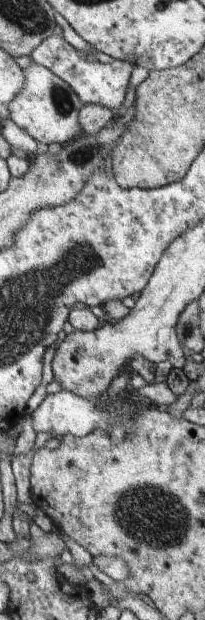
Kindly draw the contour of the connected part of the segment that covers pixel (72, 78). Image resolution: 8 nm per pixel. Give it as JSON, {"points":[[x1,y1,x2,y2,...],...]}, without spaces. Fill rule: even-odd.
{"points":[[52,34,45,40,39,49,36,49,30,57,32,62,47,67,70,84,76,95,82,100,83,105,96,104,104,106,109,110,116,112,125,101,128,83,131,78,134,67,131,63,115,59,114,62,102,64,97,60,91,60,88,56,74,49,63,36]]}

